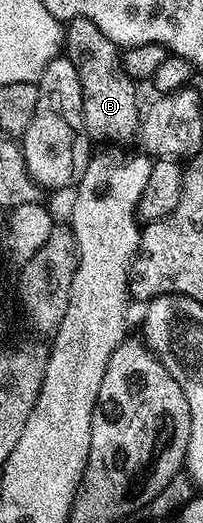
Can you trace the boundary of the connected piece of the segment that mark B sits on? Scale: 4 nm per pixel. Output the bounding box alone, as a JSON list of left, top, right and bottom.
[63,18,142,140]

